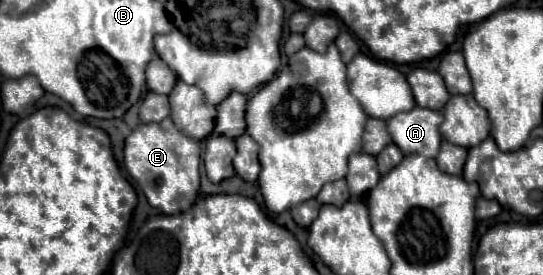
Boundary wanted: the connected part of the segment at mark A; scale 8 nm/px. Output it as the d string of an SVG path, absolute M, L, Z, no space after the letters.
M412 108L408 112L398 112L388 120L388 130L392 142L404 154L422 154L428 158L436 158L440 150L440 130L442 114L430 108Z

